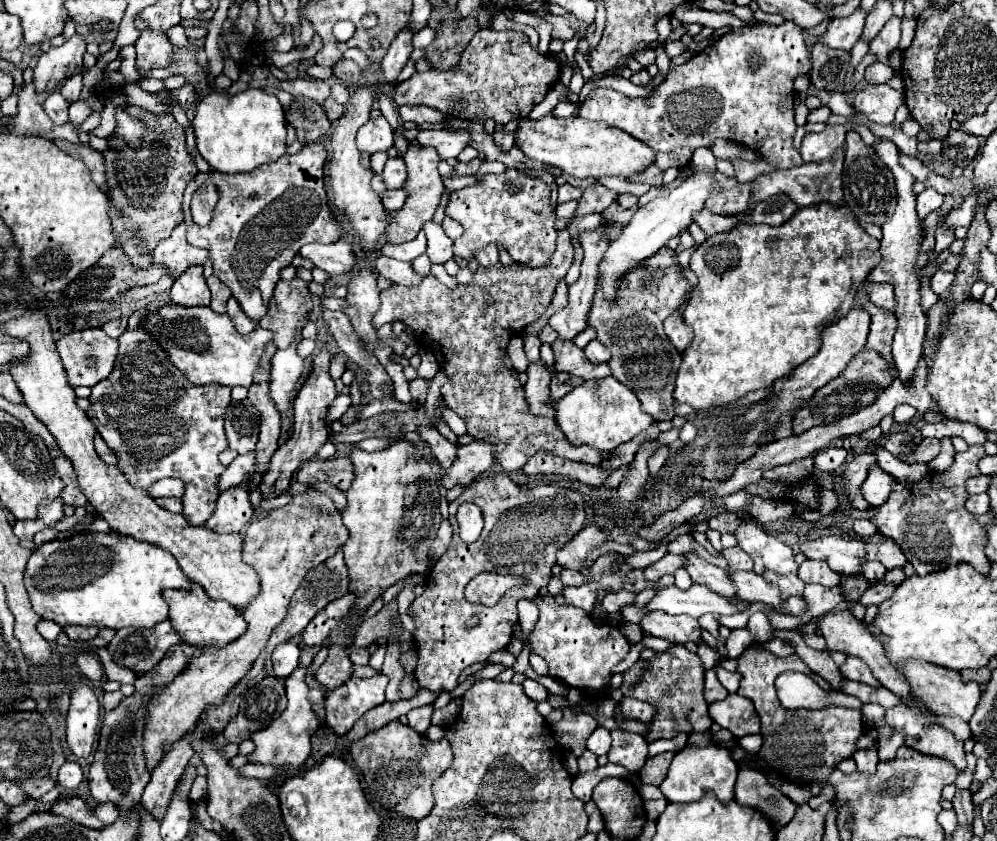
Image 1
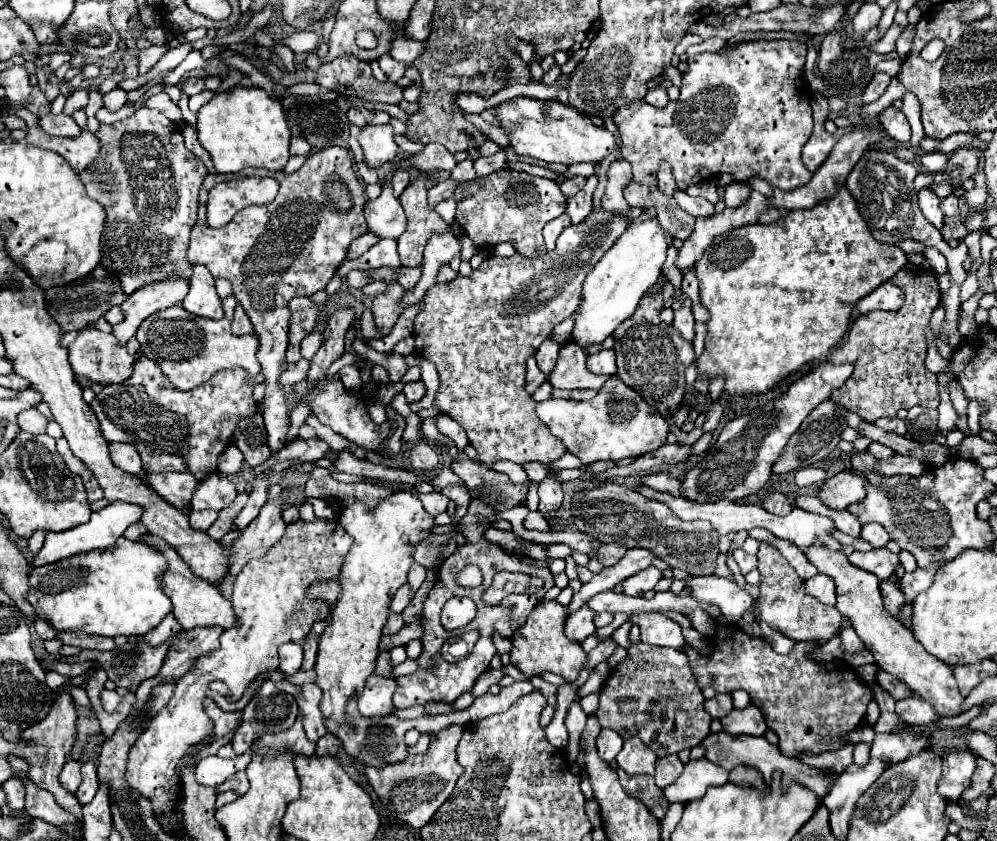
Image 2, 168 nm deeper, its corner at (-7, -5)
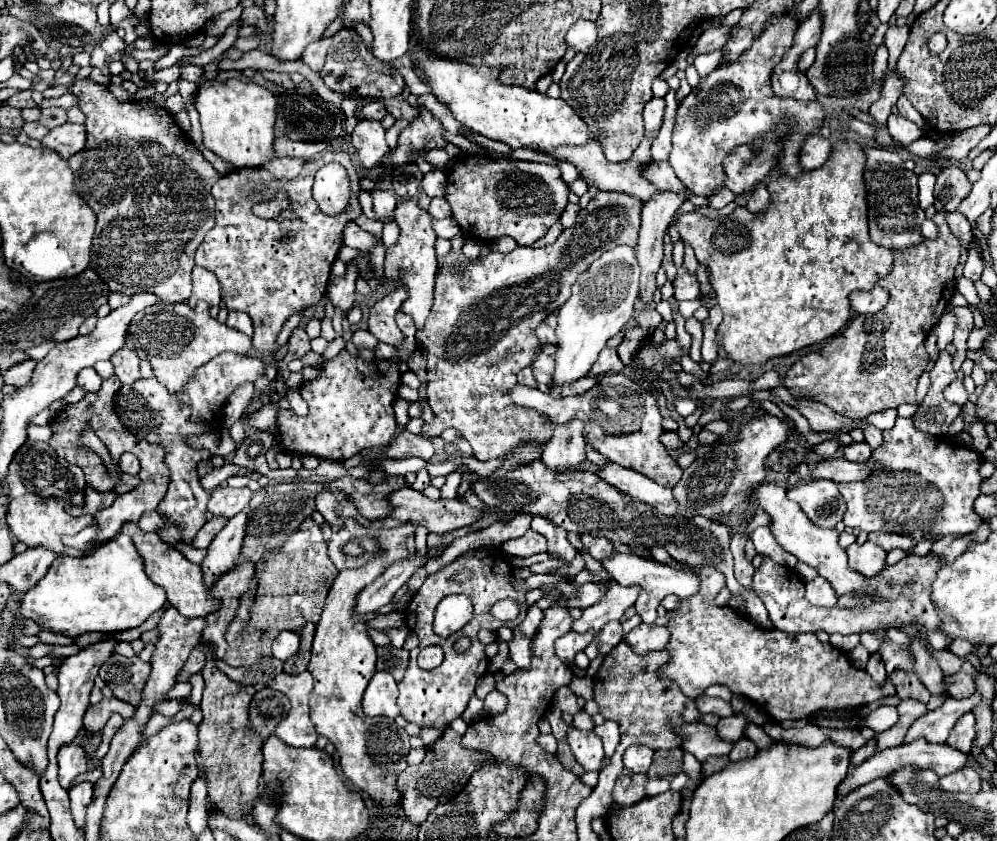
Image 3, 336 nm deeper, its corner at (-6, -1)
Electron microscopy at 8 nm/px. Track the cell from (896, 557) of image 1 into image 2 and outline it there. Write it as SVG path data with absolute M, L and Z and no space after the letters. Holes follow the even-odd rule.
M871 549L867 553L853 551L849 555L849 563L869 573L875 573L879 579L889 579L899 565L899 557L893 555L889 549Z

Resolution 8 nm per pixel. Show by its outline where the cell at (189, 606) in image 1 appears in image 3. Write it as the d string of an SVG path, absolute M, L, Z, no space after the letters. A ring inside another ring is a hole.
M126 523L120 529L120 533L126 533L134 539L136 549L138 549L138 553L142 555L142 559L146 563L146 575L166 591L168 603L174 603L174 607L184 617L206 617L208 613L214 613L222 607L222 603L218 599L210 597L210 591L204 585L202 567L190 563L178 549L168 547L164 541L160 541L160 537L156 533L142 533L136 523Z

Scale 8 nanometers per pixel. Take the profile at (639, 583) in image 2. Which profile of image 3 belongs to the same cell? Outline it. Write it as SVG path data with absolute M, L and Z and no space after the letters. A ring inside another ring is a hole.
M612 583L606 591L606 597L594 607L584 609L582 617L572 623L572 629L584 633L588 629L600 631L606 623L618 621L628 607L632 607L638 599L638 587L622 587L620 583Z

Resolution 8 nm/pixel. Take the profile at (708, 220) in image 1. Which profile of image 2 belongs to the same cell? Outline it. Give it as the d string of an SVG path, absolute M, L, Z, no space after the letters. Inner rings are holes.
M675 189L673 197L677 199L679 207L683 211L687 211L689 215L693 215L693 217L707 217L707 215L715 213L713 205L703 197L691 197L691 195L687 195L685 191L679 191L679 189Z

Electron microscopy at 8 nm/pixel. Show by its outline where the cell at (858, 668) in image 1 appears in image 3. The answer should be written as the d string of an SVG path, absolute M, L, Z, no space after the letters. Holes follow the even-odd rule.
M894 671L888 675L896 687L896 695L900 699L916 699L922 703L928 703L930 699L930 691L926 691L926 687L918 681L918 677L914 673L904 673L904 671Z

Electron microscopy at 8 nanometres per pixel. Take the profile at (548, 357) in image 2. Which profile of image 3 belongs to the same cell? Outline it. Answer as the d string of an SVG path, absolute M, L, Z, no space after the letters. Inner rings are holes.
M548 315L548 319L536 329L536 335L540 339L540 343L550 343L550 345L556 345L558 339L556 339L556 315Z

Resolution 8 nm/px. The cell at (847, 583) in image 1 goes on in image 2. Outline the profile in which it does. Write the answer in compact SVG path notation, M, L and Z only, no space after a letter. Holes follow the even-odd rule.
M819 541L813 543L807 551L805 557L809 559L811 565L819 569L819 573L829 575L835 581L837 589L837 609L851 619L853 629L857 631L859 639L865 643L865 647L873 653L875 663L883 669L895 675L897 679L905 681L909 689L923 699L931 703L937 715L959 715L959 707L963 697L957 691L957 683L953 677L953 671L949 665L943 661L935 659L931 653L923 651L923 645L917 643L911 635L911 631L901 625L893 615L887 613L881 601L881 591L879 591L879 579L871 575L869 571L857 569L847 561L847 555L843 551L831 551L823 547Z

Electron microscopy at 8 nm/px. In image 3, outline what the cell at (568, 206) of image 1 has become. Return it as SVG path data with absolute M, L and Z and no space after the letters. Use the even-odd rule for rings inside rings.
M558 221L558 223L554 223L554 225L546 231L546 235L544 235L542 239L538 239L538 241L536 241L536 247L546 247L546 245L554 243L554 241L556 241L556 237L562 233L562 229L564 229L564 227L562 227L562 223L560 223L560 221Z

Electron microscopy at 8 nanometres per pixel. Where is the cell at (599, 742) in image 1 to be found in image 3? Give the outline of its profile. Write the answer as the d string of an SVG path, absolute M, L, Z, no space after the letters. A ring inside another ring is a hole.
M604 721L602 725L594 727L594 733L602 739L604 743L604 753L606 757L612 757L618 741L620 741L620 733L618 733L618 725L614 721Z

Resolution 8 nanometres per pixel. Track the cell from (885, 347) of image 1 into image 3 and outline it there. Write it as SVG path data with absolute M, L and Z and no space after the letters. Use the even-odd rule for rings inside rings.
M942 211L936 213L934 223L938 225L936 241L924 239L920 245L894 251L894 269L882 279L882 287L890 291L886 307L876 315L858 315L832 341L788 369L784 387L792 395L822 401L852 419L918 401L916 383L930 363L924 341L950 305L956 289L954 267L960 259L960 243L948 229Z

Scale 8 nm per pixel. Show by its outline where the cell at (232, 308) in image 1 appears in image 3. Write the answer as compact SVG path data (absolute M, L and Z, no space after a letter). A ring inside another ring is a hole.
M230 311L226 325L228 325L230 329L238 329L238 331L242 331L242 333L246 333L246 335L252 335L252 323L250 323L250 317L248 317L246 313Z

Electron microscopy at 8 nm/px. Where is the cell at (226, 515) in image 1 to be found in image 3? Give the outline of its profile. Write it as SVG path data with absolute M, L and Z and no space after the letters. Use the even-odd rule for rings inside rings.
M212 517L212 519L196 533L196 537L194 537L194 541L192 541L192 547L196 547L196 549L208 547L210 541L212 541L212 537L224 527L224 523L226 523L226 519L222 519L222 517Z

